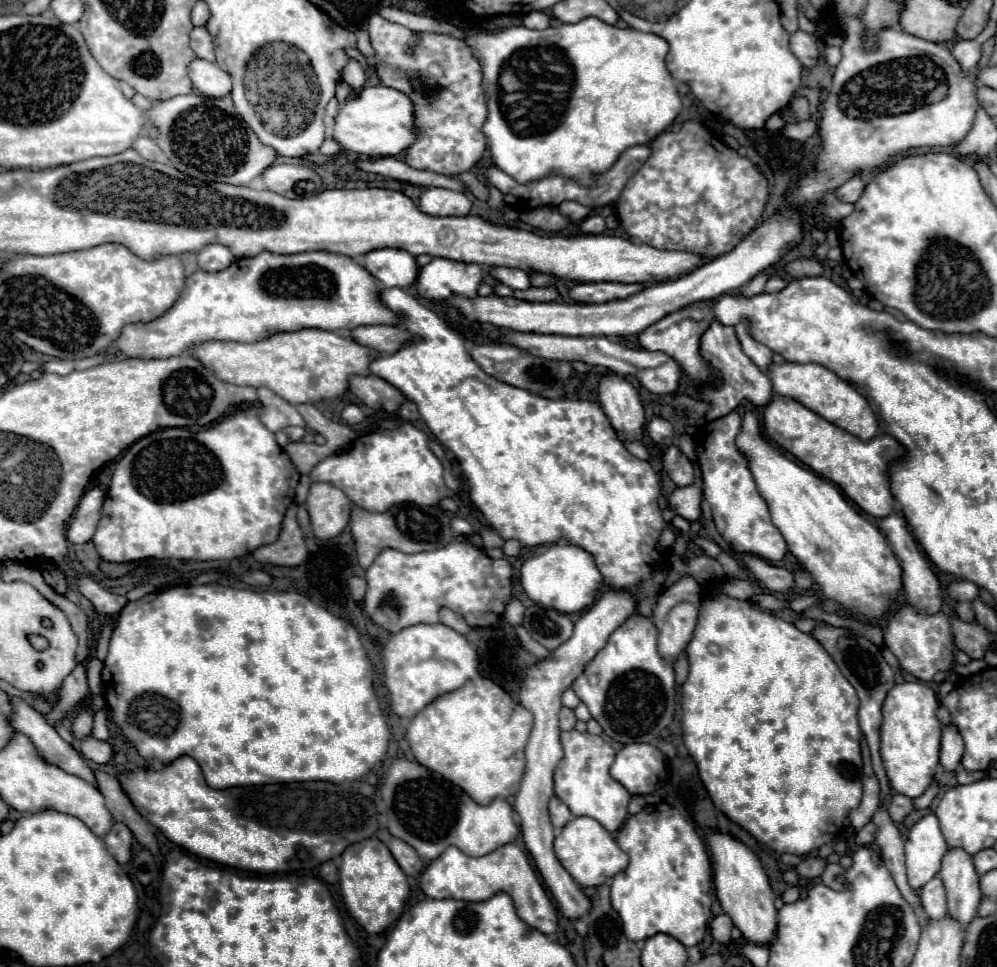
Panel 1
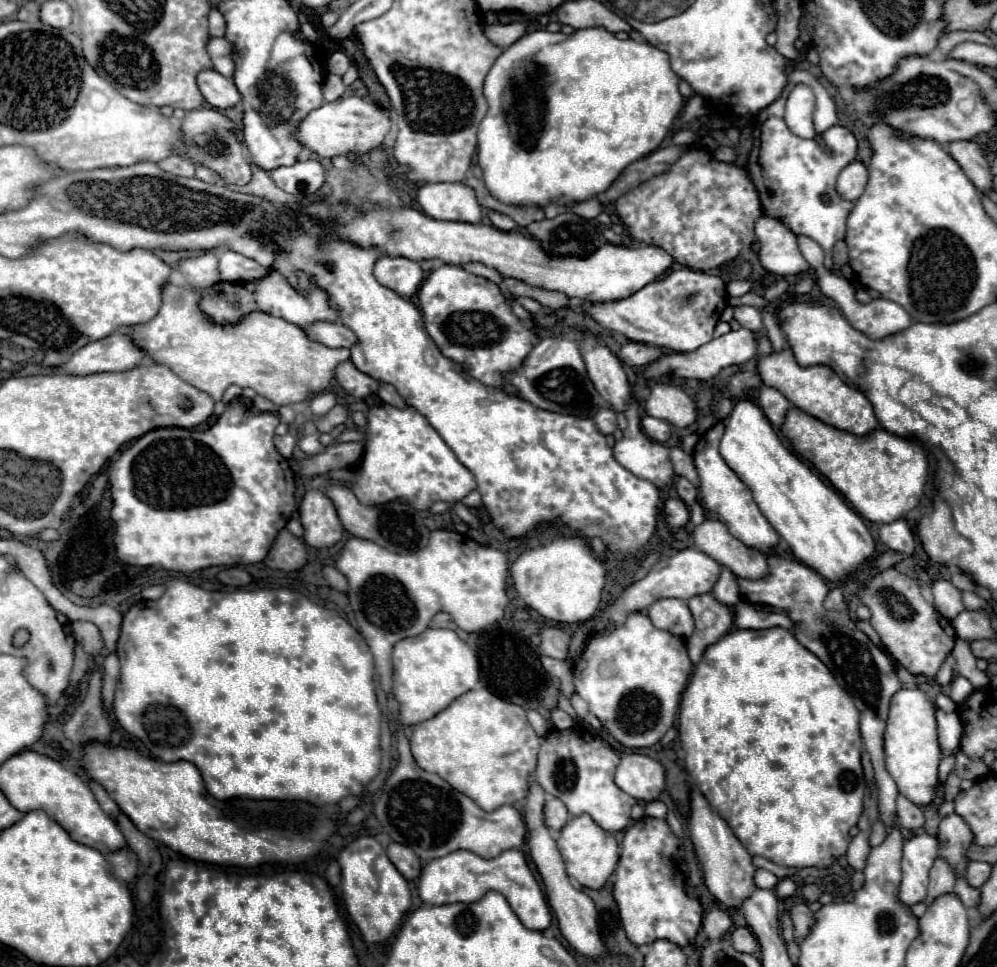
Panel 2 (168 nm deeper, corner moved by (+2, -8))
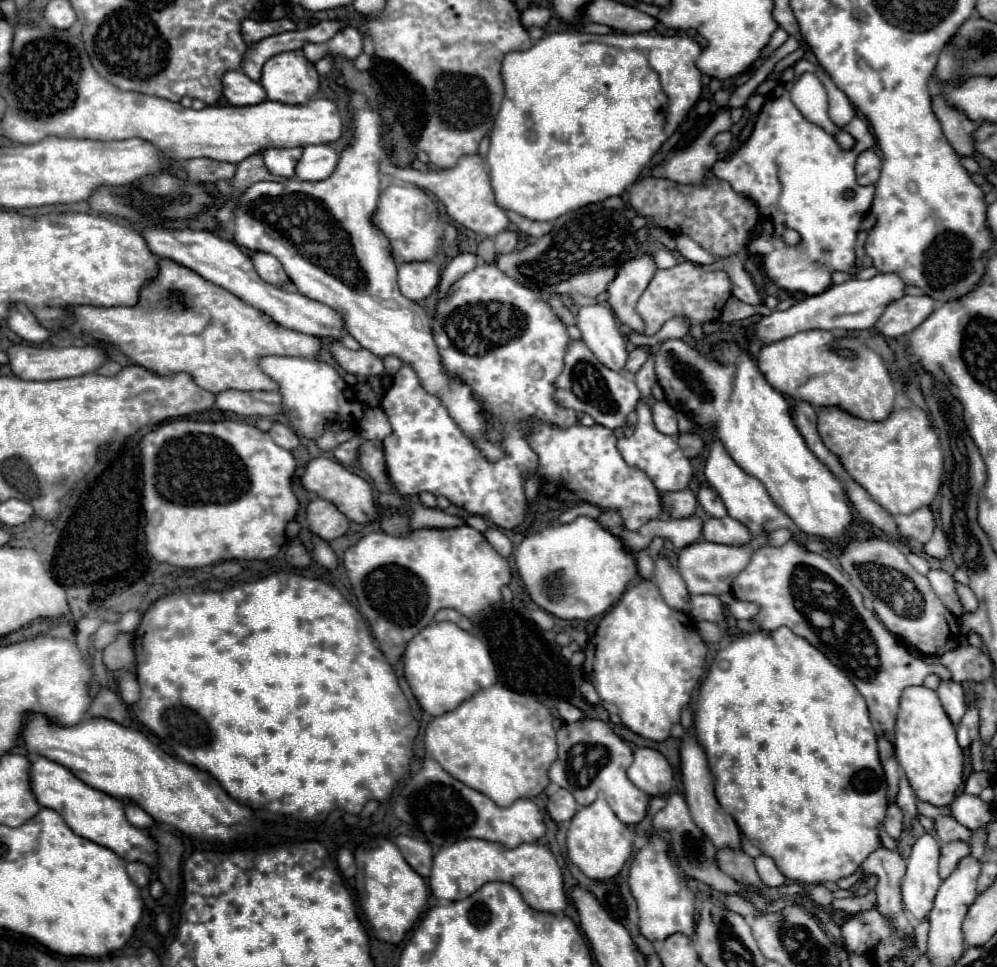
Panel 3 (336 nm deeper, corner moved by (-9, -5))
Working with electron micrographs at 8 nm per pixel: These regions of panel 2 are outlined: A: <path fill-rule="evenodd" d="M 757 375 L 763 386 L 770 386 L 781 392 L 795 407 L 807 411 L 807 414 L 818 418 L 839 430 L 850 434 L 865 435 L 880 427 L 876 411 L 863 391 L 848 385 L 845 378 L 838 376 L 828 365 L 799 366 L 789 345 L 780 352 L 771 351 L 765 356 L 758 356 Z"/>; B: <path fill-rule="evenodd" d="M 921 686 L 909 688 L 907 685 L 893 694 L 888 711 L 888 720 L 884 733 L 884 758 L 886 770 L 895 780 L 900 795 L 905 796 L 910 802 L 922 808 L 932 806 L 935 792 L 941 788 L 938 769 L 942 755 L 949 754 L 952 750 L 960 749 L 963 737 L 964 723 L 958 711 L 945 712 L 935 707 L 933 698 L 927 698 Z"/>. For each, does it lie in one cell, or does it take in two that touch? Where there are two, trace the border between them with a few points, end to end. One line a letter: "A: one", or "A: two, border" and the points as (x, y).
A: one
B: two, border (936, 708), (934, 714), (937, 727), (937, 741), (942, 754)

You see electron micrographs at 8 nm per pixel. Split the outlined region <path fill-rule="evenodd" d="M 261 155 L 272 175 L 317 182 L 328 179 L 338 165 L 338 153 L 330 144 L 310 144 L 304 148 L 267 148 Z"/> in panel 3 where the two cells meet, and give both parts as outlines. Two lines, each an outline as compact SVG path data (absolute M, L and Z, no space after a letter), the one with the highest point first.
M310 144L295 167L295 178L300 181L317 182L328 179L338 165L338 153L330 144Z
M267 148L261 152L268 171L287 179L295 178L295 167L302 154L303 148Z

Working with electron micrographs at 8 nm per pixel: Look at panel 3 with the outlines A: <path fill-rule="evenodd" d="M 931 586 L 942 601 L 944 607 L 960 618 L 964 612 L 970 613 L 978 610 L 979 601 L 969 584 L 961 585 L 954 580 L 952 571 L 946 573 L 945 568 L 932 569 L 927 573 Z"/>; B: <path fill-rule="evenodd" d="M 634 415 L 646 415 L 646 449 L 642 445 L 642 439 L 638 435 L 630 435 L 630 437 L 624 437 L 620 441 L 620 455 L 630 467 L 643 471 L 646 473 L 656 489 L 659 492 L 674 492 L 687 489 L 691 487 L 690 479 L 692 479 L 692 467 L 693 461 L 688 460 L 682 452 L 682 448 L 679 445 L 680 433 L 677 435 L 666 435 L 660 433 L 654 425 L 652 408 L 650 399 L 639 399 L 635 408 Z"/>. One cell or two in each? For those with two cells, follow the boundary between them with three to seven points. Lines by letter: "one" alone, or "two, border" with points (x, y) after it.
A: two, border (956, 582), (955, 589), (964, 611)
B: one

